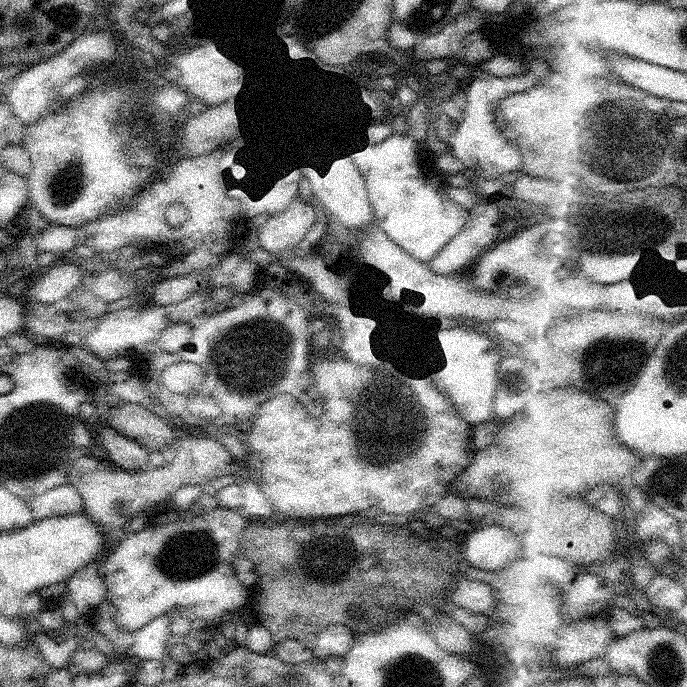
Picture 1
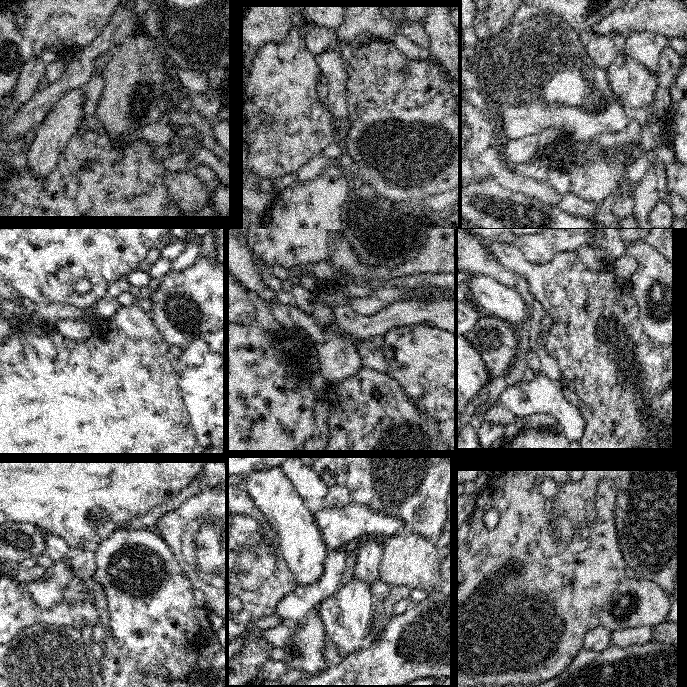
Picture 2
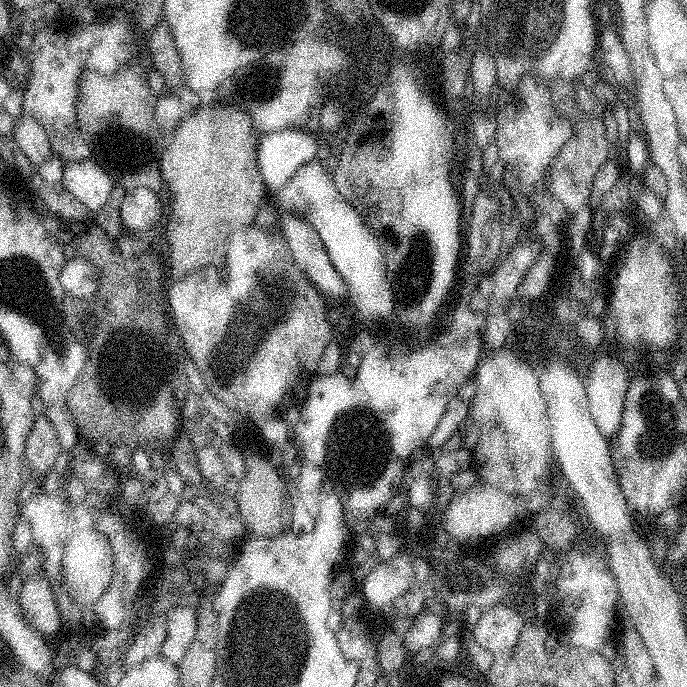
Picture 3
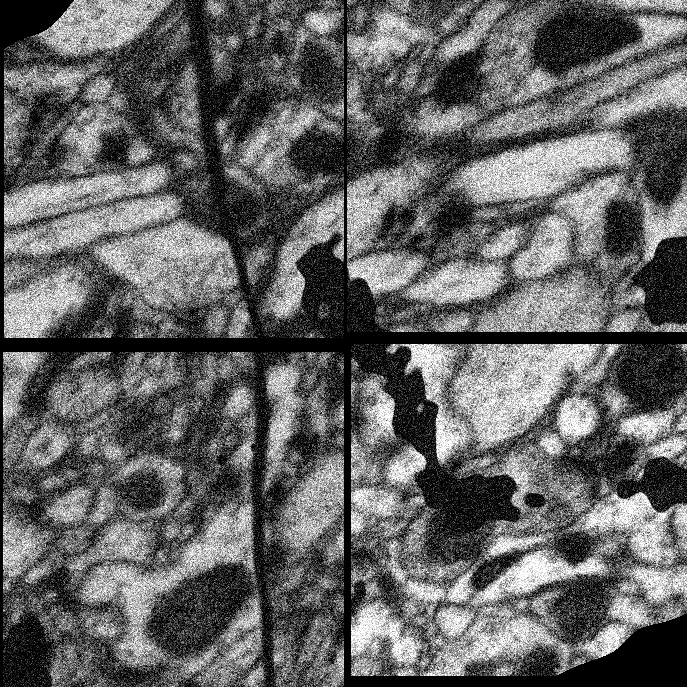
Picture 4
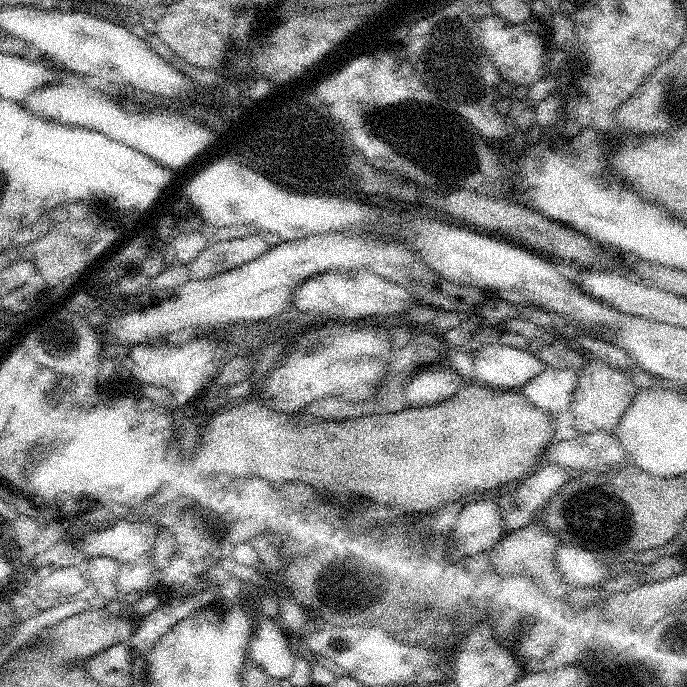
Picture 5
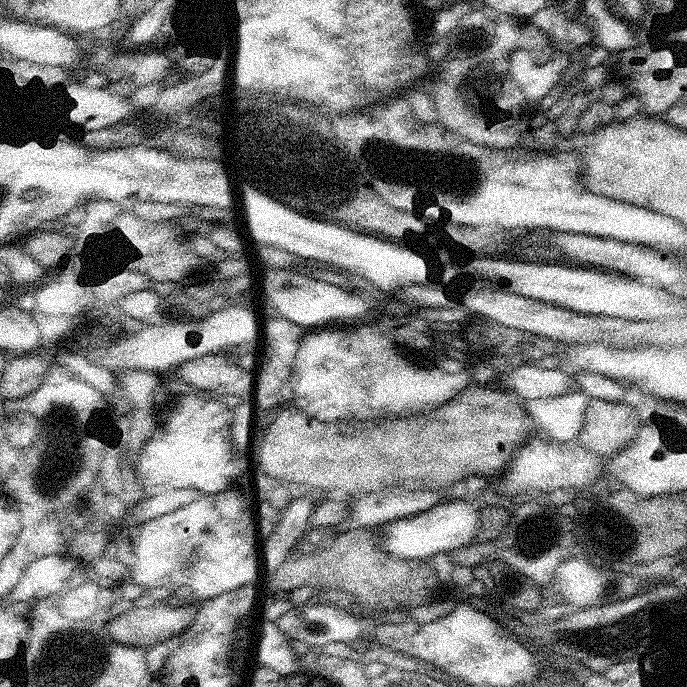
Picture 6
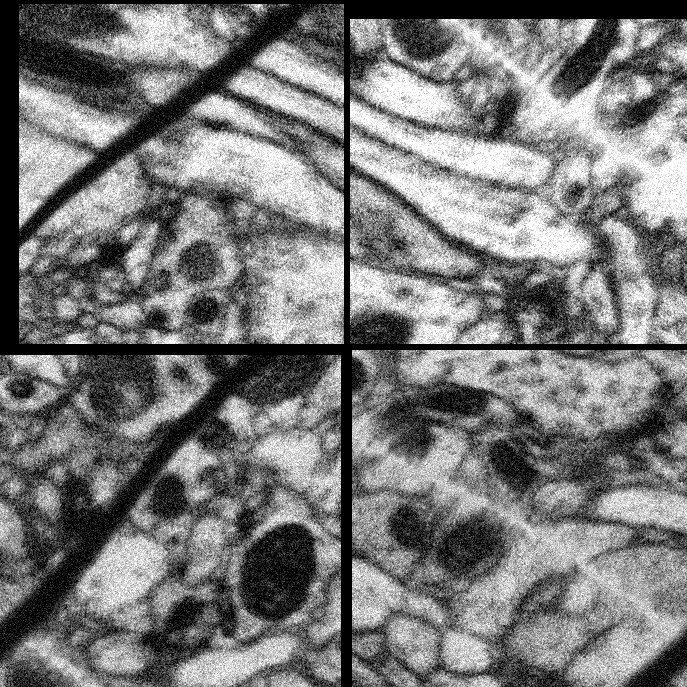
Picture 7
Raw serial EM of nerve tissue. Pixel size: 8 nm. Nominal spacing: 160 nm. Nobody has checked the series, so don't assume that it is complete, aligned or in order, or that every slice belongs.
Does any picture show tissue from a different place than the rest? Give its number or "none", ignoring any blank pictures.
2

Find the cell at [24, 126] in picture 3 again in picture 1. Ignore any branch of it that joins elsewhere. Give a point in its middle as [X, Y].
[668, 663]

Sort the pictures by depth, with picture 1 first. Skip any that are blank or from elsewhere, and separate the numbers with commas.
1, 3, 4, 5, 6, 7

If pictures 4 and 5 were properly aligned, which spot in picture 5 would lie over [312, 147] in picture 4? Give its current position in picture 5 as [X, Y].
[407, 129]

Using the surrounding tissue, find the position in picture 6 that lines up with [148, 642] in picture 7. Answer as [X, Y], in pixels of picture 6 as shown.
[185, 388]

